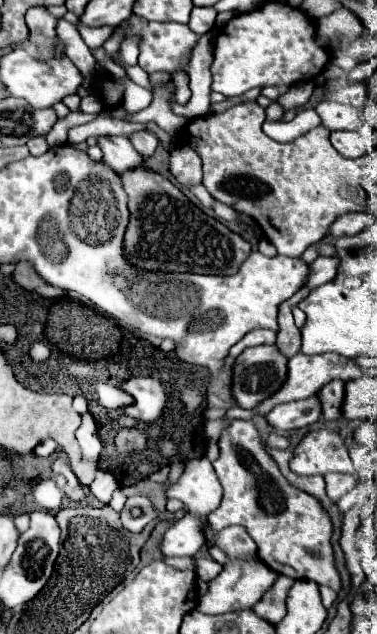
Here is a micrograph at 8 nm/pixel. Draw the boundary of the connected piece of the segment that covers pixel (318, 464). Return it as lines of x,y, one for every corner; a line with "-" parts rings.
310,432
296,448
290,468
300,476
326,472
354,472
352,460
342,438
336,432

